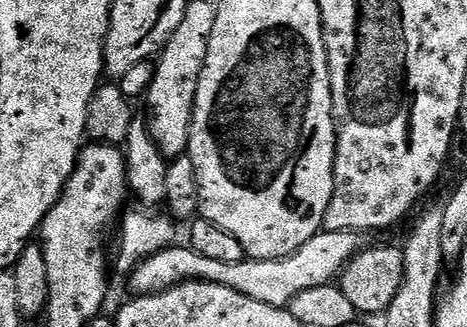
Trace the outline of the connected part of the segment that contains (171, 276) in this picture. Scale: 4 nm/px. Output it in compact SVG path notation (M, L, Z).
M321 230L292 256L281 260L248 258L241 262L216 262L197 254L190 246L172 246L144 260L130 273L129 279L131 288L135 291L132 293L139 298L157 296L188 282L202 282L229 286L229 290L237 290L237 294L245 294L257 302L265 302L265 306L290 309L292 302L299 299L304 292L338 281L348 262L361 251L359 240L361 236L358 232Z

